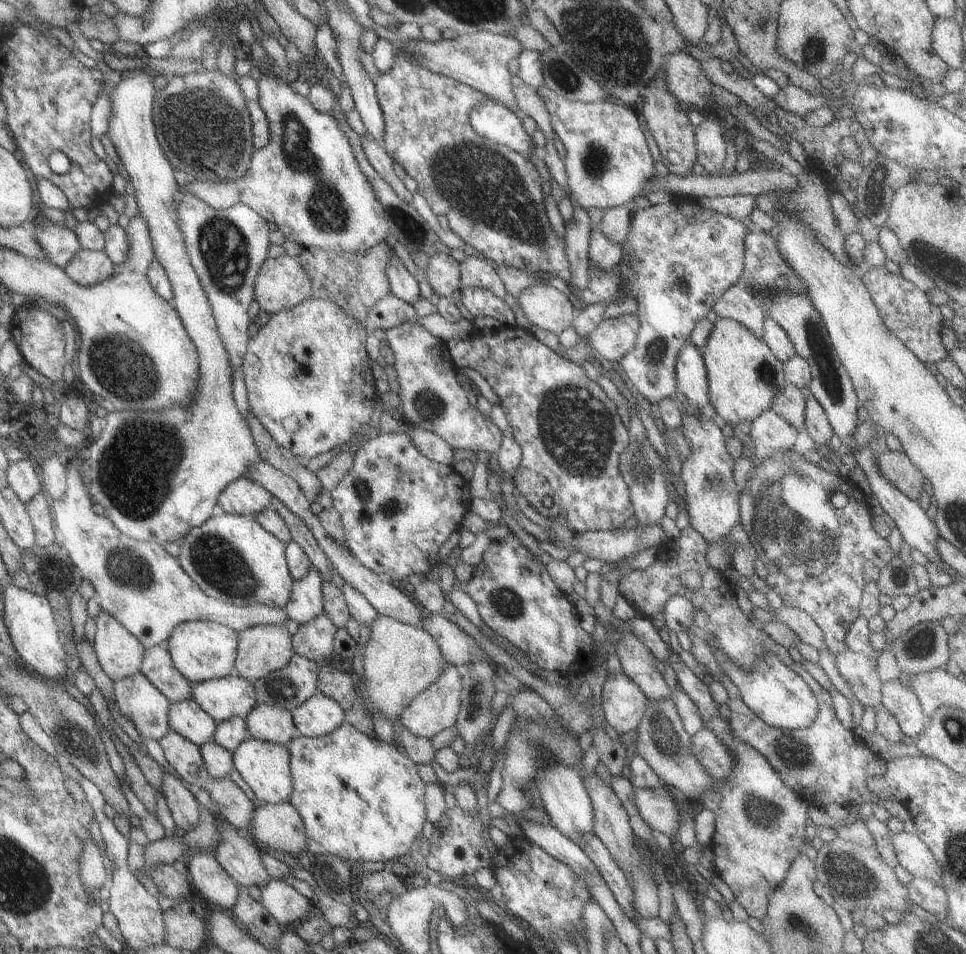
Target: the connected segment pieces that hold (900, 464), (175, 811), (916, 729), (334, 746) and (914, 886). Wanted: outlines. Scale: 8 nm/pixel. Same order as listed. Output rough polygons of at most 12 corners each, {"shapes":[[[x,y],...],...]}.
{"shapes":[[[903,450],[880,453],[877,465],[890,484],[913,501],[924,475]],[[166,770],[160,791],[175,825],[190,832],[202,811],[195,796]],[[904,680],[883,682],[881,704],[913,739],[927,716]],[[343,722],[286,746],[310,856],[386,862],[426,784]],[[914,877],[906,886],[912,903],[946,921],[944,886]]]}

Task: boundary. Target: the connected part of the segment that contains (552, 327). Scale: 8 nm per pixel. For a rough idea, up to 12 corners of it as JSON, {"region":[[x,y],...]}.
{"region":[[551,285],[517,300],[533,329],[558,335],[576,317],[570,296]]}

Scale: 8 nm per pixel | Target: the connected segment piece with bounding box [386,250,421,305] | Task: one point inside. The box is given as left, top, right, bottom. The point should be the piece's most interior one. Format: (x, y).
(404, 285)

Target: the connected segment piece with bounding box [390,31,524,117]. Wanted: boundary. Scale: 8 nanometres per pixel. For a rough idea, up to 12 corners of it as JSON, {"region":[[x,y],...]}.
{"region":[[480,31],[398,42],[432,72],[522,117],[508,62],[515,37]]}

